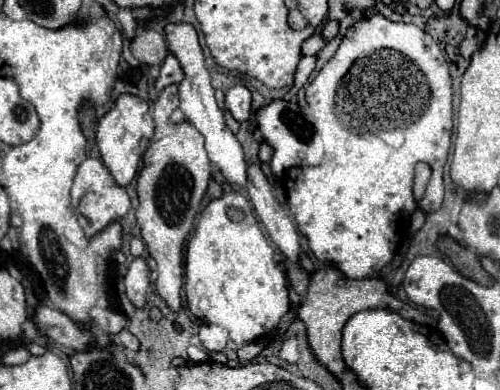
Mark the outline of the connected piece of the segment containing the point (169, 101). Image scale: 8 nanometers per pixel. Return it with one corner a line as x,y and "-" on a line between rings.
169,85
167,89
163,89
155,101
155,109
153,109
153,119
157,125
167,123
171,113
179,107
179,95
177,95
177,85

